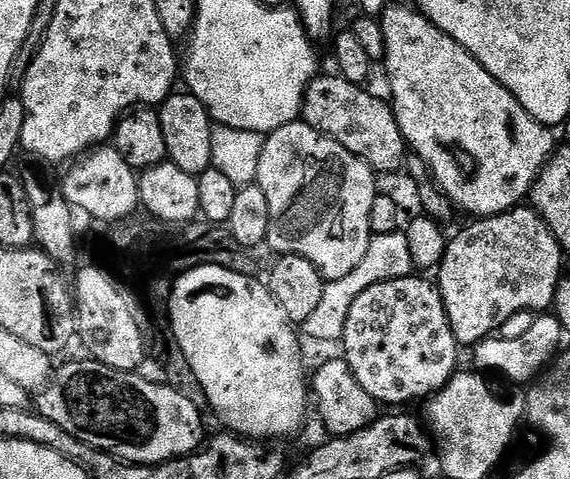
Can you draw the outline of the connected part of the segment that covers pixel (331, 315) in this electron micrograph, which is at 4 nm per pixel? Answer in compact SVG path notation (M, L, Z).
M406 232L372 236L369 251L365 251L365 259L361 259L361 263L357 263L357 267L353 267L353 271L349 271L349 275L324 284L317 308L314 309L313 315L309 315L309 319L305 319L305 323L301 327L302 336L306 340L308 337L311 341L342 342L345 319L349 319L349 307L353 307L353 302L357 300L357 295L361 295L361 291L369 291L369 287L382 281L410 277L412 273L413 266Z

